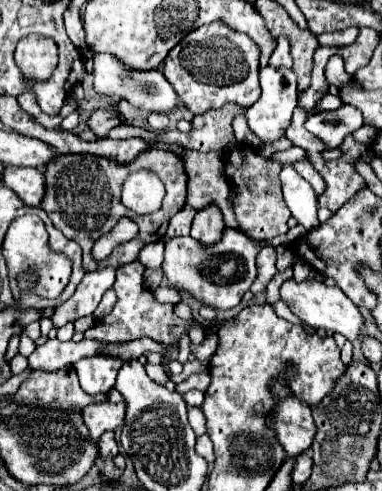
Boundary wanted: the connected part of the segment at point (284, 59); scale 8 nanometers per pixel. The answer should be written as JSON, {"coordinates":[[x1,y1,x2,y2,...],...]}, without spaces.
{"coordinates":[[282,36,278,38,278,46,270,58,270,64,272,66,286,66,286,68,292,68,292,58,290,58,290,44,288,44,288,38]]}

